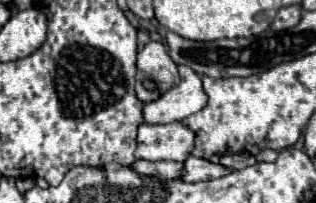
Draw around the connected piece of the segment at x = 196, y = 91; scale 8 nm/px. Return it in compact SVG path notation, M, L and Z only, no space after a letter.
M178 66L180 82L164 92L158 100L146 102L142 108L144 124L170 124L196 114L206 106L206 92L202 88L200 76L190 68Z

